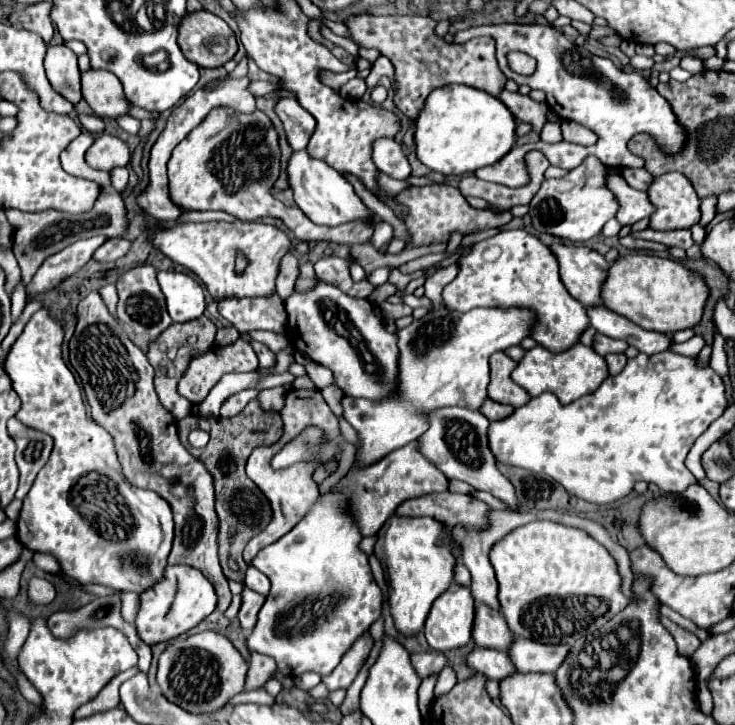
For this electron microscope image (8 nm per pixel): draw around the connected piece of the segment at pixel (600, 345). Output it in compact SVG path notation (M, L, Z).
M597 333L593 337L593 349L599 355L609 355L609 353L623 353L627 349L627 341L619 341L619 339L611 339L607 335Z

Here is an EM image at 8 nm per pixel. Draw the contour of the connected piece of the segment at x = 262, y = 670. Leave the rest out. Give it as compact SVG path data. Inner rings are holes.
M251 653L249 659L249 673L247 673L247 691L263 687L269 679L273 679L277 673L277 665L271 657Z

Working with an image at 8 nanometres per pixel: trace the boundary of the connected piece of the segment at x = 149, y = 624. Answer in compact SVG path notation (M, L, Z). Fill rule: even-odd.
M169 565L167 573L163 577L163 581L159 581L159 585L155 585L153 593L157 595L157 599L161 599L161 595L165 599L173 599L173 601L165 601L163 605L159 605L159 601L149 601L145 597L141 603L141 611L137 615L137 631L139 637L149 643L161 643L161 641L169 641L173 637L183 635L185 631L197 627L205 617L209 617L215 611L217 605L217 595L211 587L211 583L193 567L187 565Z

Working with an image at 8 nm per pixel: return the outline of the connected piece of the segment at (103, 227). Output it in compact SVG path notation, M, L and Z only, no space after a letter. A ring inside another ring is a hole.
M103 185L101 195L95 201L95 207L91 213L83 215L71 215L55 209L45 209L39 213L25 213L19 209L7 209L7 221L13 225L13 253L19 261L21 267L21 277L25 285L31 281L39 265L53 253L59 253L61 249L69 247L71 243L79 239L89 239L93 235L105 235L105 237L121 237L125 227L127 227L127 217L125 217L125 205L121 195L111 187Z

